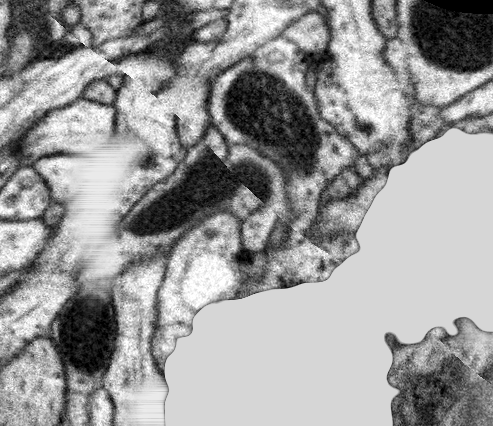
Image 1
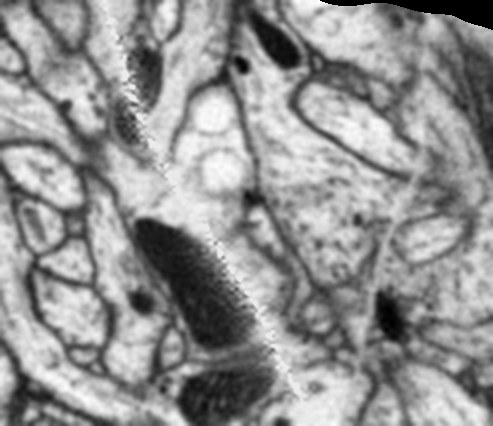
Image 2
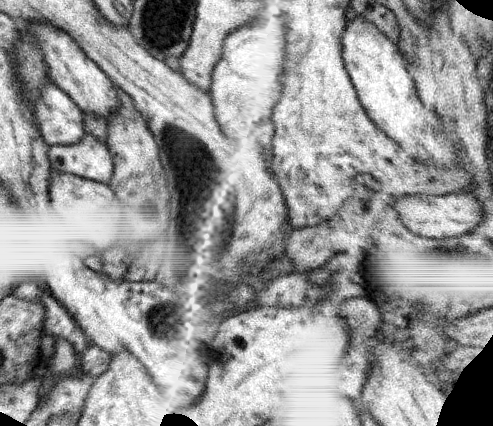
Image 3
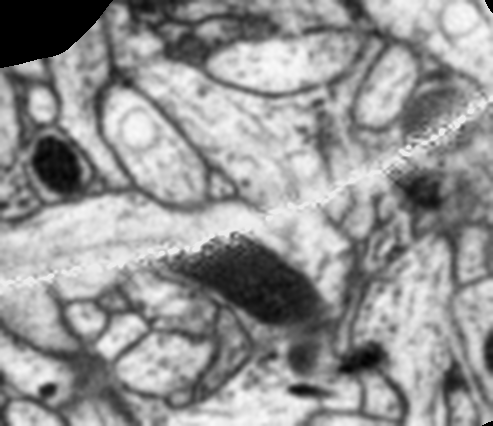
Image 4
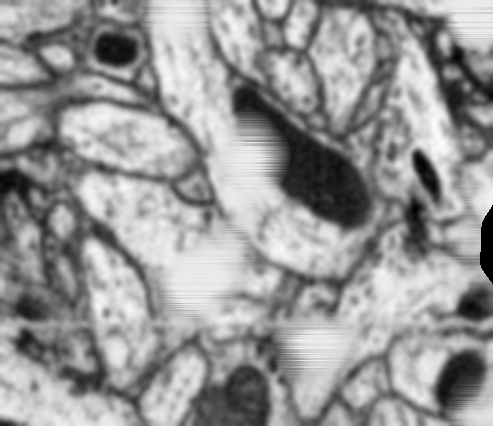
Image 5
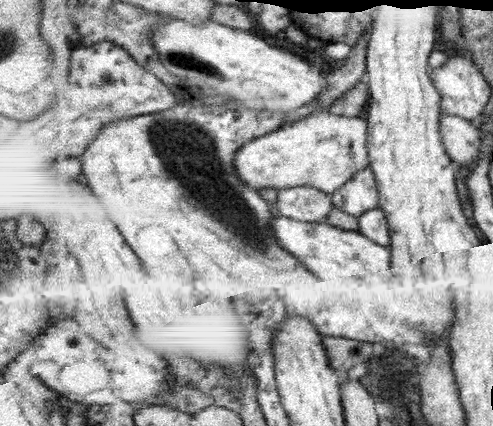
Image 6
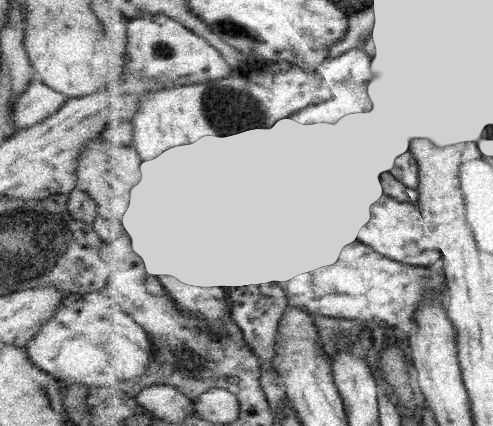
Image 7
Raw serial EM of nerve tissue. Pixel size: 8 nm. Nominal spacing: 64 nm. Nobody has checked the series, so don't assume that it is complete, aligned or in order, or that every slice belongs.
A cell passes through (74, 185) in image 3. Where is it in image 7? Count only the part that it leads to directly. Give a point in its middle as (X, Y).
(350, 93)

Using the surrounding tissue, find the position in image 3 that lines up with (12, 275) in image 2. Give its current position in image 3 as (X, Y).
(24, 157)

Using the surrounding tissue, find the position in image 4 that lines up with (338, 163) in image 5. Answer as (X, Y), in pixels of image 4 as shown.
(267, 315)

